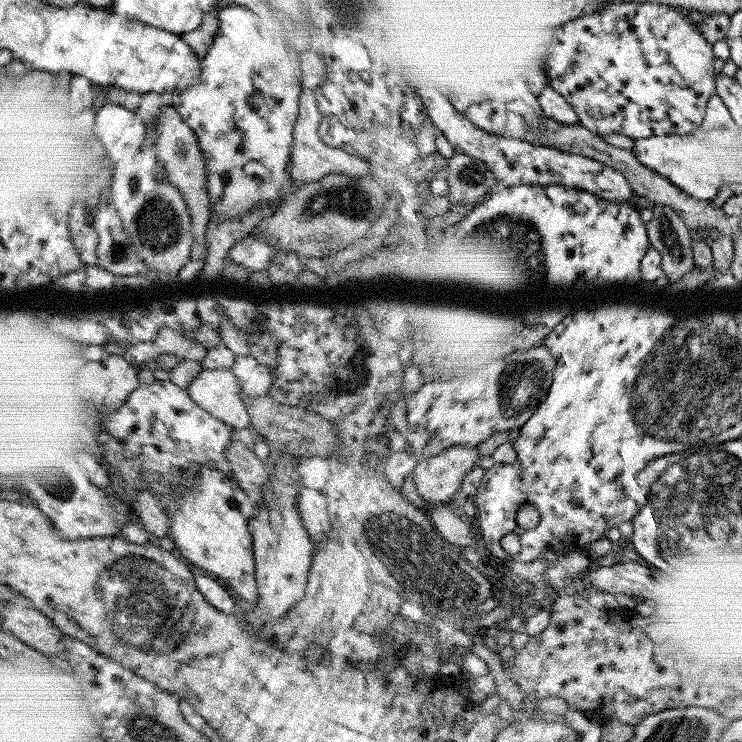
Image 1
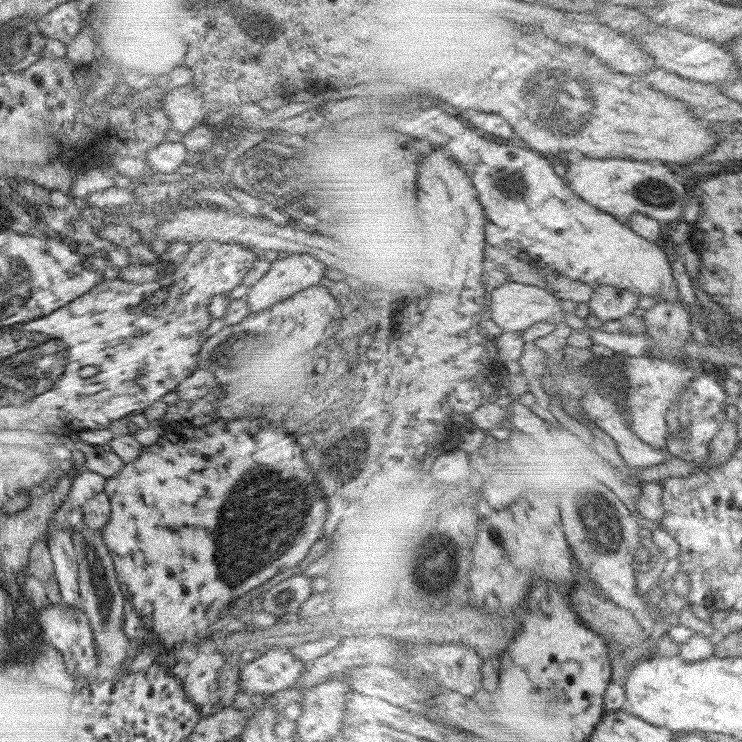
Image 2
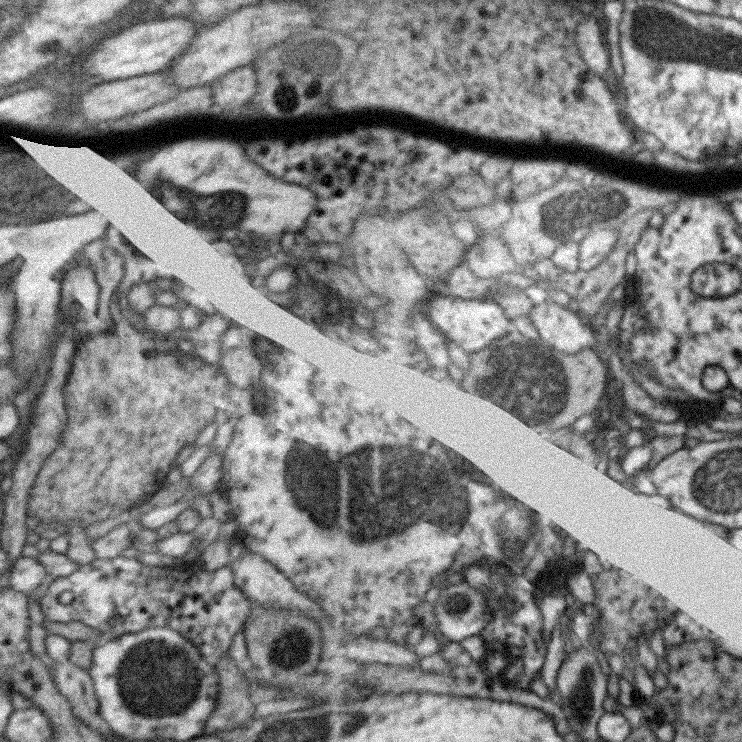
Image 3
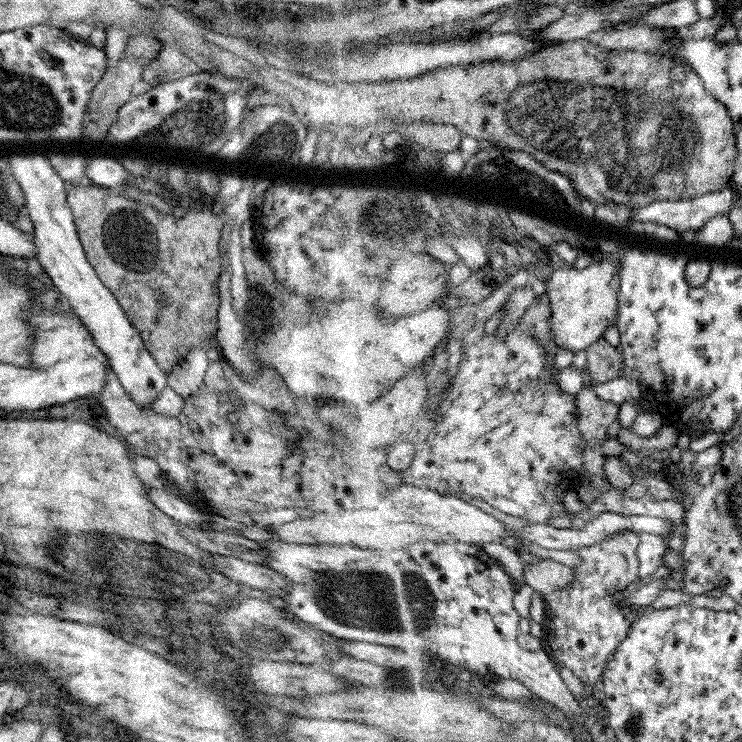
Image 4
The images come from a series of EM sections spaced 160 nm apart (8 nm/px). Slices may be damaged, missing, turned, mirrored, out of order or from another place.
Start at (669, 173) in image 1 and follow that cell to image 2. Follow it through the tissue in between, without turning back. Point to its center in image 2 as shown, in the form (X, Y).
(71, 634)

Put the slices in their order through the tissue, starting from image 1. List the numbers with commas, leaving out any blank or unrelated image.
1, 2, 3, 4

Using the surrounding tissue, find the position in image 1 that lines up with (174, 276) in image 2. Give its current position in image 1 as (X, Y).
(549, 499)

